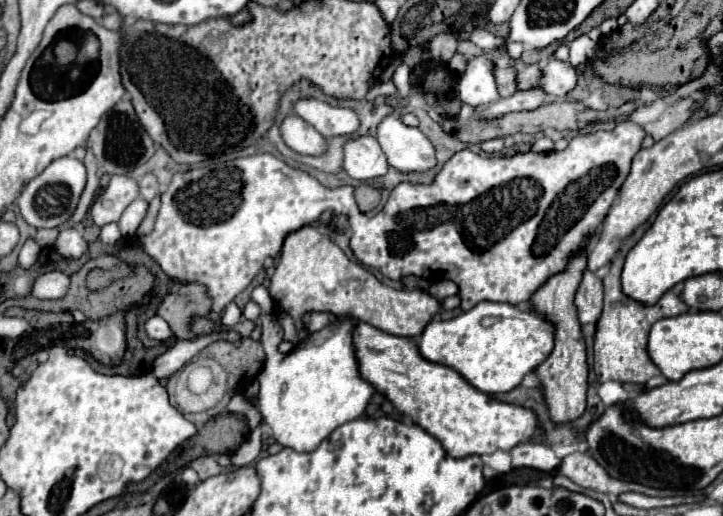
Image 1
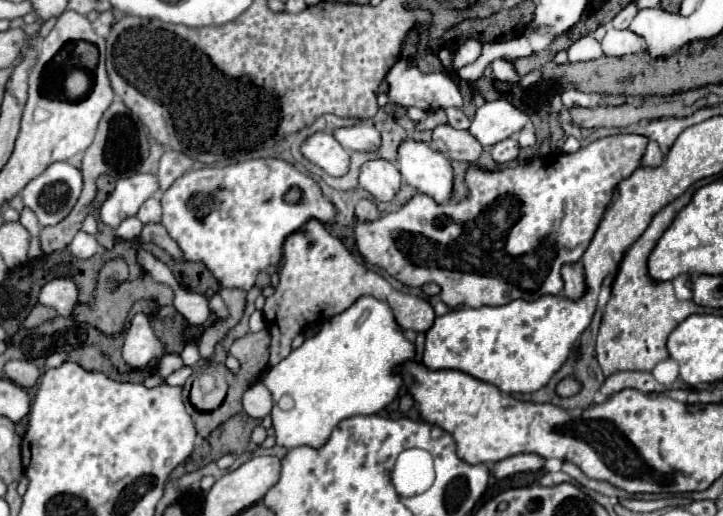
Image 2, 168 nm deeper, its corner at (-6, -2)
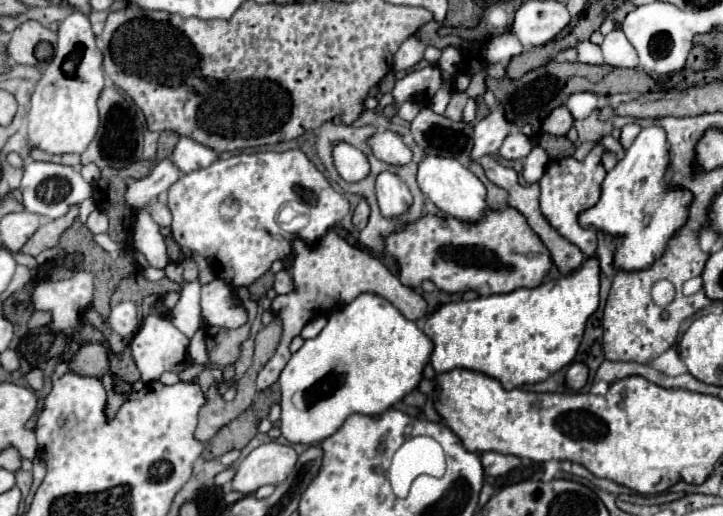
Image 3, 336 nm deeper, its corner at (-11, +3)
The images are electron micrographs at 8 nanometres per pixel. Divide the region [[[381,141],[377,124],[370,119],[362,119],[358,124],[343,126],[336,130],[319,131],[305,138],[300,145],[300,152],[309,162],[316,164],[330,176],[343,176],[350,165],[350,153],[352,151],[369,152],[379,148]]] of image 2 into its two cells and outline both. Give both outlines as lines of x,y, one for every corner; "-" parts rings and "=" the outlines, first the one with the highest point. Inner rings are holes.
362,119
358,124
330,130
335,140
348,151
369,152
379,148
381,135
377,124
370,119
=
330,130
312,133
300,145
300,152
330,176
343,176
350,165
350,151
343,148

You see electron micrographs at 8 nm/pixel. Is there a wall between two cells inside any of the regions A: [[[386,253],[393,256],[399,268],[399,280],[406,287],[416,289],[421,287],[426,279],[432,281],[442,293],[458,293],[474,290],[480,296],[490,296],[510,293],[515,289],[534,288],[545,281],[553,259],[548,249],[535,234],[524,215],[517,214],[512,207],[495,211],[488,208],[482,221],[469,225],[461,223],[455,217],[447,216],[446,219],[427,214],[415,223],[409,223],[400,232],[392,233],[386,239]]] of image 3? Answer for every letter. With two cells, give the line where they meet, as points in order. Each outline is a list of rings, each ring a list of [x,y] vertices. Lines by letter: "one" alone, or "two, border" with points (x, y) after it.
A: one

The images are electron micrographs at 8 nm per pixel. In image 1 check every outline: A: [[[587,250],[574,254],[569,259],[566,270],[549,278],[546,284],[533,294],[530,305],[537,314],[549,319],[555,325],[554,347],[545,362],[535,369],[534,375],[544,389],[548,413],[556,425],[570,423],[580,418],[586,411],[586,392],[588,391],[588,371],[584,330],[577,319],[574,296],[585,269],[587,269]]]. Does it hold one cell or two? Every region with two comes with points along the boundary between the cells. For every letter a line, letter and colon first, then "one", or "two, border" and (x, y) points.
A: one

